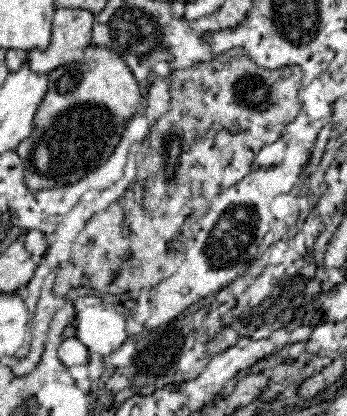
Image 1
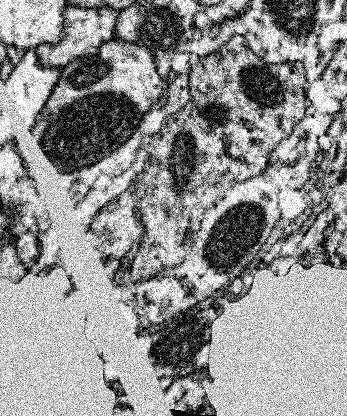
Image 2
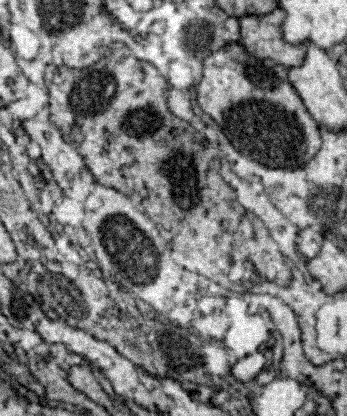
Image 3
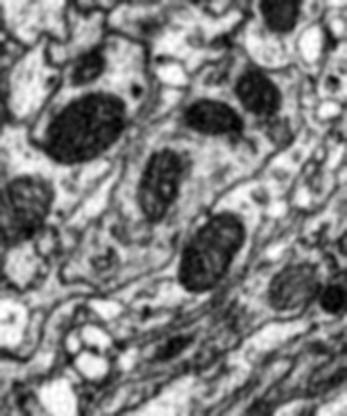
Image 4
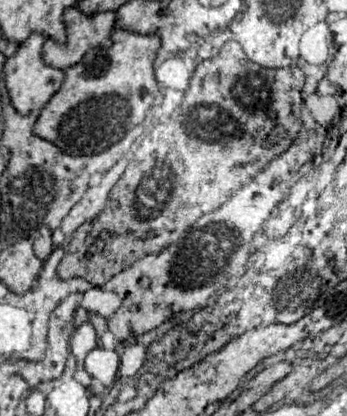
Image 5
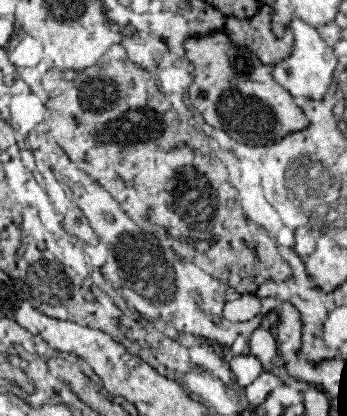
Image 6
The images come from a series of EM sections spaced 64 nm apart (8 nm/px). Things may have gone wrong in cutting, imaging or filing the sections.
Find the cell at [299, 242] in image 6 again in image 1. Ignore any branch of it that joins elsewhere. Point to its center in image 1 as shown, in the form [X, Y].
[34, 242]

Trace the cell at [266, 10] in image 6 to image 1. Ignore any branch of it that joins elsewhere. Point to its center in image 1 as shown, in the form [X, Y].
[72, 32]

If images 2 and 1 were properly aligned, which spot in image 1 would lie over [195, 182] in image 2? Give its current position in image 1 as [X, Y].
[183, 192]

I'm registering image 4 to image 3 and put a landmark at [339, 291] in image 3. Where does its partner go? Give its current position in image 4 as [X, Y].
[11, 288]

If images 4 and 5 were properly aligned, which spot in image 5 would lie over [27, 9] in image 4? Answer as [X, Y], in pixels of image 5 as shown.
[17, 15]

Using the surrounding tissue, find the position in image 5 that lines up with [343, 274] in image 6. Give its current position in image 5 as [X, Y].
[6, 276]

